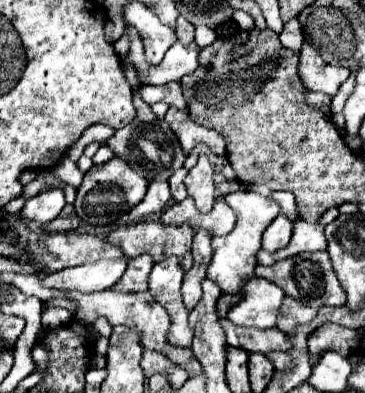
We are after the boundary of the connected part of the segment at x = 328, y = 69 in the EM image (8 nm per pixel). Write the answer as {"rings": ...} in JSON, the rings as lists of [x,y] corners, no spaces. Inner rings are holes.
{"rings":[[[305,44],[301,48],[301,62],[299,62],[299,78],[307,90],[313,92],[325,92],[329,96],[335,96],[339,86],[349,78],[347,68],[329,66],[323,62],[321,54],[311,46]]]}

